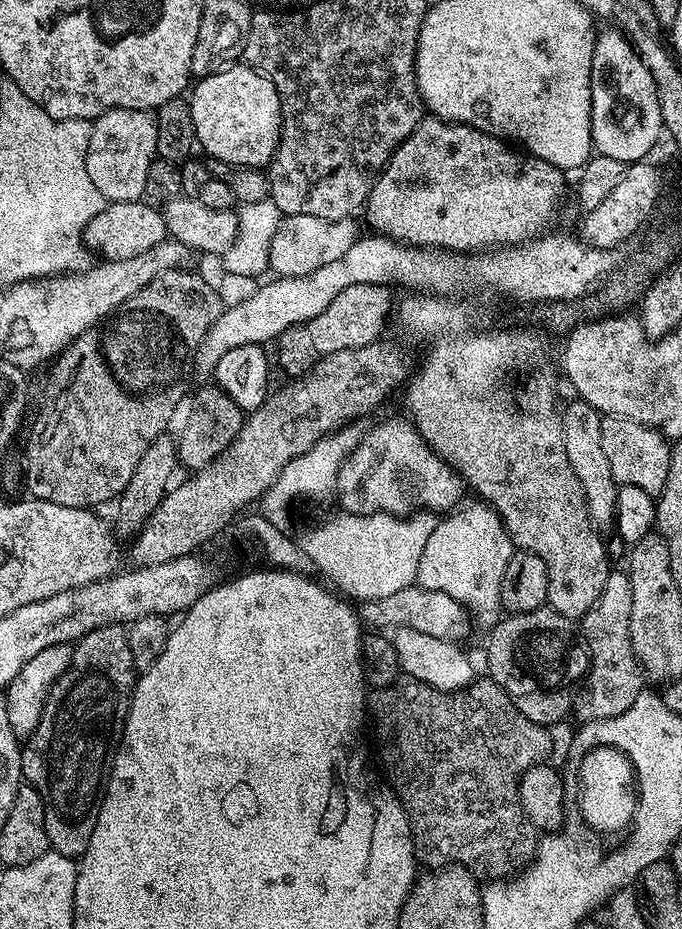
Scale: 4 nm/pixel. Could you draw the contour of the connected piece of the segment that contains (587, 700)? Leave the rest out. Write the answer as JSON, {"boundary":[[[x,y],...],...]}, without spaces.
{"boundary":[[[616,570],[609,571],[606,578],[606,586],[602,594],[594,602],[594,606],[579,621],[578,631],[583,639],[585,649],[589,658],[589,665],[586,669],[586,680],[588,676],[588,685],[576,696],[576,716],[580,724],[589,724],[605,720],[611,716],[622,714],[630,710],[630,706],[641,699],[640,676],[636,656],[632,652],[632,643],[630,642],[630,606],[632,605],[632,587],[628,581],[627,571]]]}

